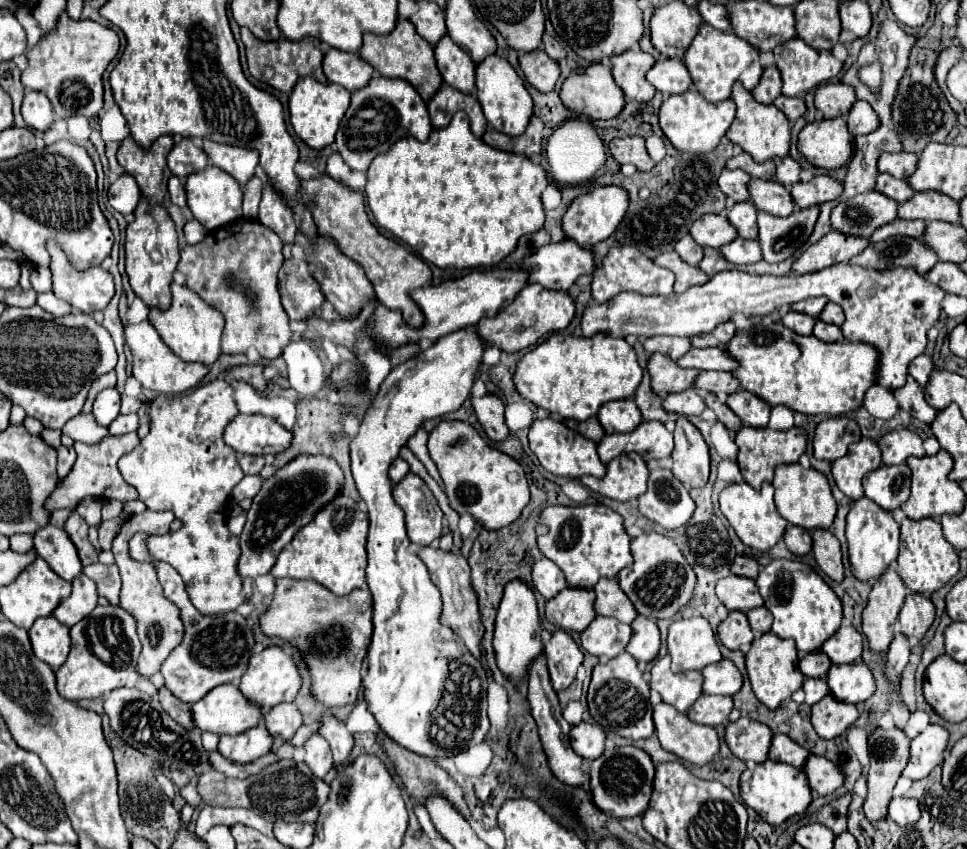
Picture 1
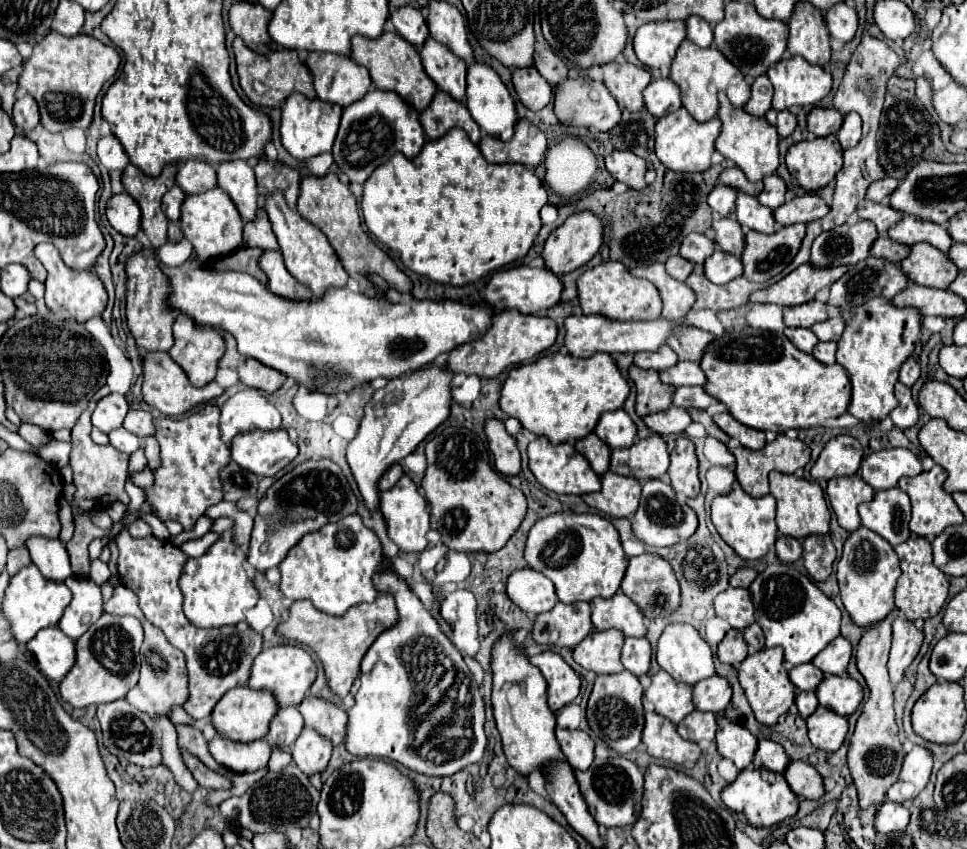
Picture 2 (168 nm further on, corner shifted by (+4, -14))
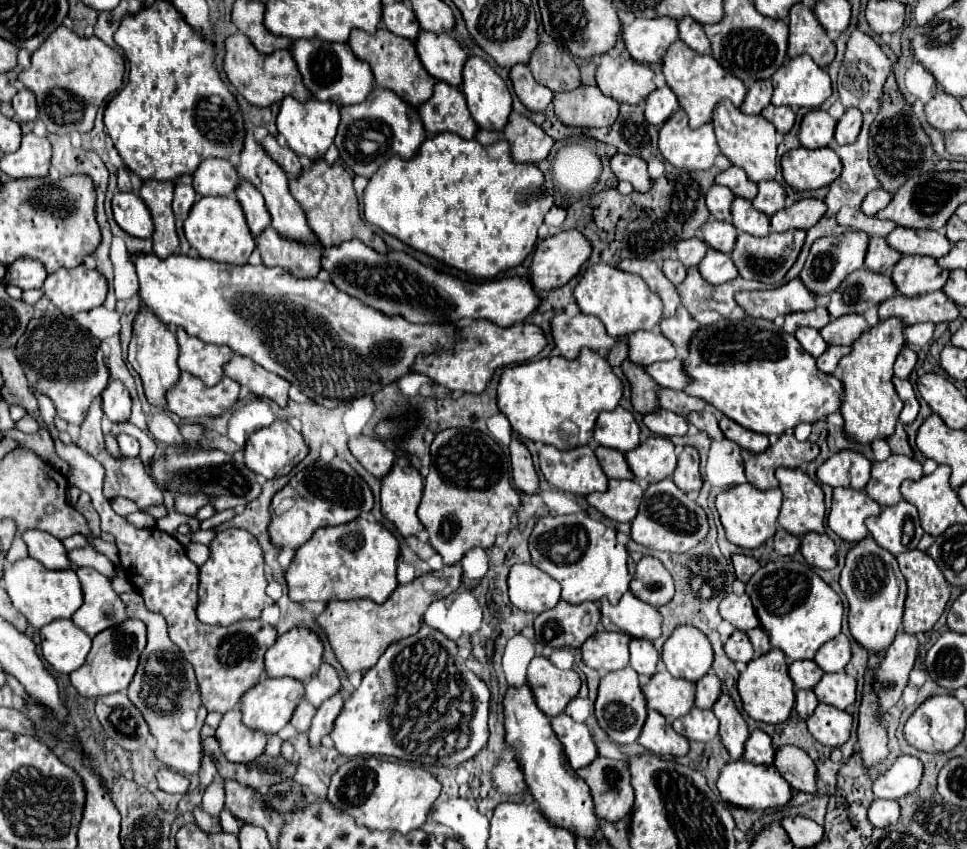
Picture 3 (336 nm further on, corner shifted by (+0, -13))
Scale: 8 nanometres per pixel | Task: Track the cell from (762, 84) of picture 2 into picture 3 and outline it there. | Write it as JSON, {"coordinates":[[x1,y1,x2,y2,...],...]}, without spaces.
{"coordinates":[[768,79,766,81,756,81,748,89,740,111,748,113,748,115,756,115,756,113,760,113,760,109,770,105,770,97,772,97,772,83]]}

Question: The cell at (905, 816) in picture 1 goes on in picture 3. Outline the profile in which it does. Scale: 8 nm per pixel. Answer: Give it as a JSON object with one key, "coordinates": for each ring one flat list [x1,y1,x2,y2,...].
{"coordinates":[[874,799,870,809,868,809,868,821,874,827,888,827,896,823,900,817,900,805,898,801,890,799]]}

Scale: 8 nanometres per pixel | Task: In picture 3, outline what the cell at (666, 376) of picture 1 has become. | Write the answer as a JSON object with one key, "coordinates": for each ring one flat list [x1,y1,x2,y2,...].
{"coordinates":[[624,361,622,363,622,371,626,375,626,379,630,381,630,389,632,389,632,407,646,415,658,409,658,399,656,399,656,391,660,389,644,371,644,367,632,363,632,361]]}

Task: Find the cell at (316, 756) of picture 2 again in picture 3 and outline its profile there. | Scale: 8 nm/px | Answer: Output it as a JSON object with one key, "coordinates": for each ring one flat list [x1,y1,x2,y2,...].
{"coordinates":[[336,693,336,697,328,697,328,701,324,701,324,705,320,705,316,717,312,719,312,727,310,727,310,743,314,747,320,745,320,739,324,735,330,733,332,723,336,721,338,713,342,711,342,693]]}

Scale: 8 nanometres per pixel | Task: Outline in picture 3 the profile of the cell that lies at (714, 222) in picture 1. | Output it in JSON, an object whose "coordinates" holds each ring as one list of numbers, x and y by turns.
{"coordinates":[[692,237,692,239,684,239,684,241,678,241,676,243,676,255,678,259,682,261,682,265,688,269,688,267,696,267,704,255,706,255,708,247,702,239,698,237]]}

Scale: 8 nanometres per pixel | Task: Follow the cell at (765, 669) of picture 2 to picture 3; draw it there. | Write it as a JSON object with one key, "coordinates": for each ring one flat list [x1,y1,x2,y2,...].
{"coordinates":[[774,649,766,655,760,655,756,659,752,659,746,667,746,671,740,673,738,679,738,693,742,697,742,705,744,711,756,719,756,721,764,721,764,723,784,723,790,717,790,711,794,707,794,683,788,677,788,665,784,659,784,653,780,653,780,649]]}

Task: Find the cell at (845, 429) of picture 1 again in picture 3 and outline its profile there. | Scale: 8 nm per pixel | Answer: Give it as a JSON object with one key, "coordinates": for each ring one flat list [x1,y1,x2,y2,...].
{"coordinates":[[840,451,822,463,816,471,820,483,830,487,848,487,862,491,870,481,872,463,856,451]]}

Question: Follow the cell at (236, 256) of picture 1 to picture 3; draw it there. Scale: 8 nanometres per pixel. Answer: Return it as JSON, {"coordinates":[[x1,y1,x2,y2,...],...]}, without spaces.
{"coordinates":[[234,357,226,367,224,373,228,377,232,377,234,381,238,381,242,387,246,387,252,395,262,397,262,399,270,399,280,407,286,407,288,403,288,389,290,383,284,381,282,377,272,375,270,371,262,369,260,365,256,365,250,359,244,357]]}

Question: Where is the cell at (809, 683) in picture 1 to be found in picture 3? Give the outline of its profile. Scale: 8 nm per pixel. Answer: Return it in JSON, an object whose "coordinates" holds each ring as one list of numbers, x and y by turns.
{"coordinates":[[798,689,796,691,796,711,802,719,808,719,814,713,816,705,818,705,818,699,812,689]]}

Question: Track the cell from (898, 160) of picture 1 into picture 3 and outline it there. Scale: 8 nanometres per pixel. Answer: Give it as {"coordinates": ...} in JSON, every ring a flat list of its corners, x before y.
{"coordinates":[[878,187,876,191,872,191,864,197,860,209,864,215,876,215,880,209,884,209,890,203,890,199,892,199,890,193,886,193,882,187]]}

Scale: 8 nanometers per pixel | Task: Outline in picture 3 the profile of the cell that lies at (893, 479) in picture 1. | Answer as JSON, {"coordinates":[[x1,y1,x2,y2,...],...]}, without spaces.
{"coordinates":[[906,501,886,507,878,517,870,517,866,521,866,527,874,541,892,555,916,549,918,541,924,535,916,507]]}

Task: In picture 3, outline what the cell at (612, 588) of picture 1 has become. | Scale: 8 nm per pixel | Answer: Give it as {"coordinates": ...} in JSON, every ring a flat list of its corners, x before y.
{"coordinates":[[630,591,612,605,608,599,602,599,602,627,606,631,622,631,630,637,654,641,662,635,662,615,656,607,640,601]]}

